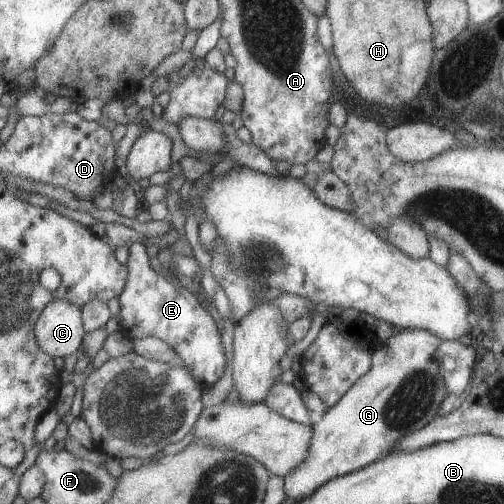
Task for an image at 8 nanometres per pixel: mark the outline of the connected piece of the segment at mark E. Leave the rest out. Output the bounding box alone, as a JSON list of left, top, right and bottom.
[117,243,224,387]

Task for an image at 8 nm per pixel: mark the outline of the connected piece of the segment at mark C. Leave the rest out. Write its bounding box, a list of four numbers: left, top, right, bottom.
[37,299,86,358]

